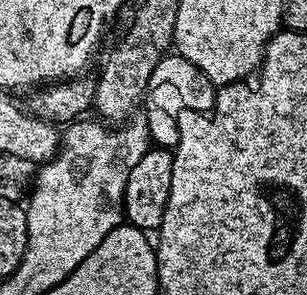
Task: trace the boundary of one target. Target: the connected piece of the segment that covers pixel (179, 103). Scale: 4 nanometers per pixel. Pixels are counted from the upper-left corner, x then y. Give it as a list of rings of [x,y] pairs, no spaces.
[[[179,54],[164,55],[150,76],[146,93],[146,119],[151,143],[169,150],[175,149],[178,142],[176,117],[183,111],[211,113],[216,107],[217,95],[217,85],[212,84],[210,78],[206,78],[206,74],[202,74],[202,70],[194,66],[194,62]]]

